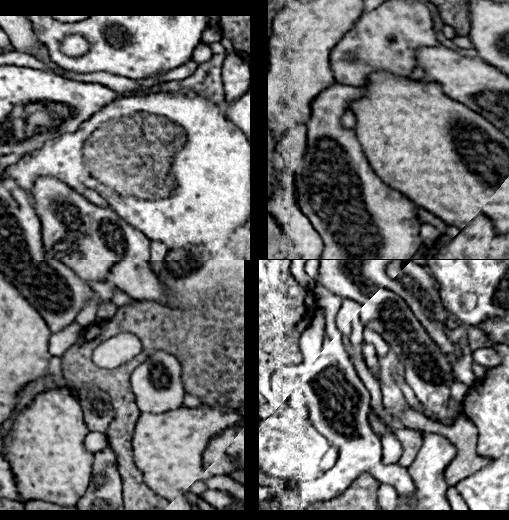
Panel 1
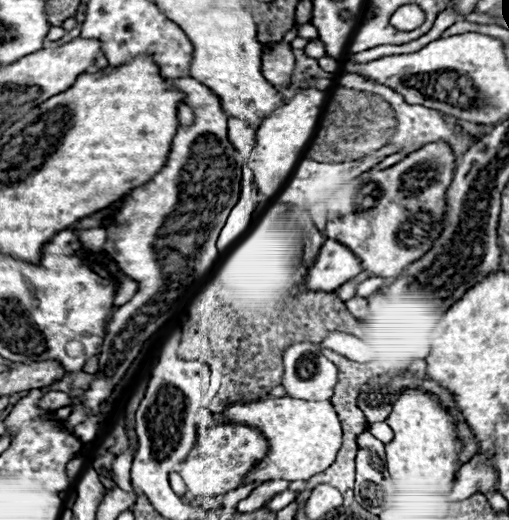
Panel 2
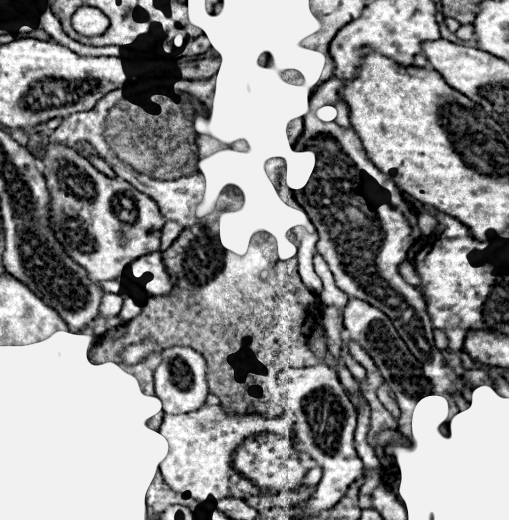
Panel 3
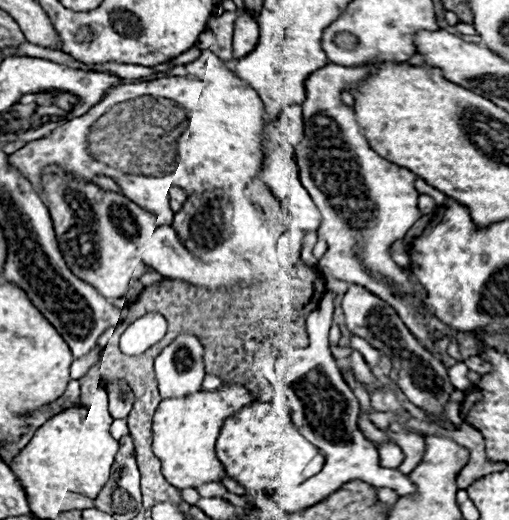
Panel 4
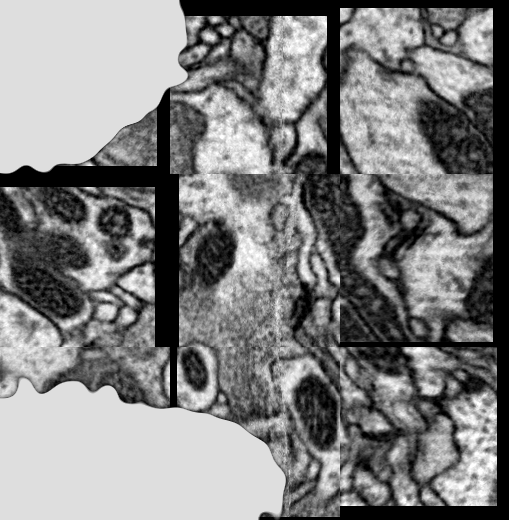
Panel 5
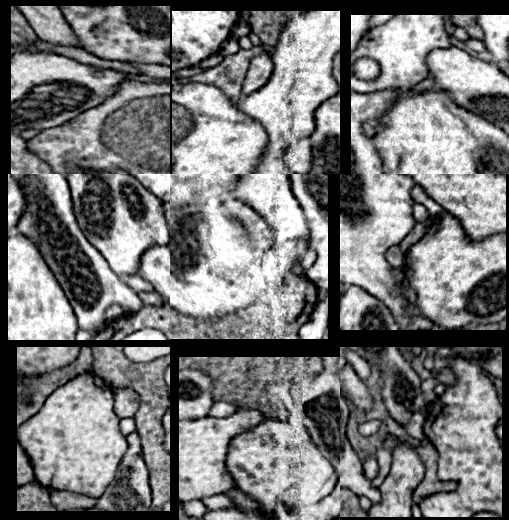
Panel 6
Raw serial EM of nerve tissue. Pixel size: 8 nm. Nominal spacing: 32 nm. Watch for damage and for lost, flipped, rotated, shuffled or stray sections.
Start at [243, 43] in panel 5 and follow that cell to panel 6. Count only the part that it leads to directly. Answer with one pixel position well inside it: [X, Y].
[261, 69]

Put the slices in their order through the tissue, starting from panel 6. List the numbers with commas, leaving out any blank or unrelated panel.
6, 4, 1, 2, 3, 5

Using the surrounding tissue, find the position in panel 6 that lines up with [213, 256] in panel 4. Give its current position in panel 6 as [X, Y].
[192, 281]

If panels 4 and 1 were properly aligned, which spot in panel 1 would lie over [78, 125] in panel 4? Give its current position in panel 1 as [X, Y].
[70, 139]

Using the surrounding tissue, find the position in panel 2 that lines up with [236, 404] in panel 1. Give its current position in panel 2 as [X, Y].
[231, 398]

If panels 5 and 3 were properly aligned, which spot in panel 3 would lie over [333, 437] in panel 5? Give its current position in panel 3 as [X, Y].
[338, 444]

